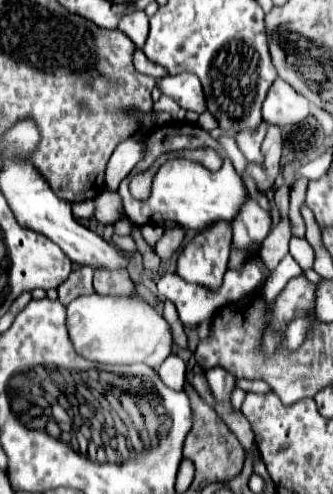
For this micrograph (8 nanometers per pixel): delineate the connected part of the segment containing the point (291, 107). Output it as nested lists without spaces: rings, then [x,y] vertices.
[[[276,78],[264,100],[262,118],[268,124],[276,124],[282,128],[302,122],[308,114],[310,114],[310,102],[282,78]]]

